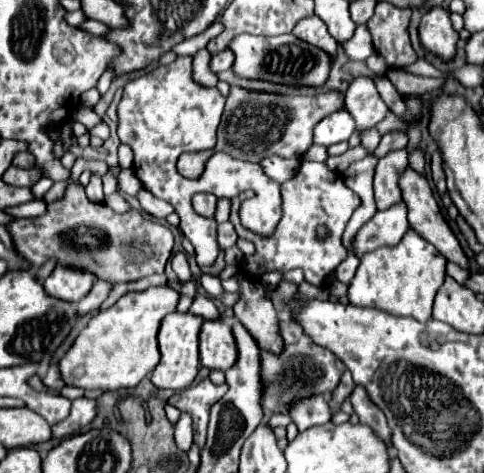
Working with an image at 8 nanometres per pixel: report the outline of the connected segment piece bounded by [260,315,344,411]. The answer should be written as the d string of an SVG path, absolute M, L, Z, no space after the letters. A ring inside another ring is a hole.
M288 315L280 317L280 335L286 343L284 351L280 355L270 355L262 353L262 379L264 379L264 399L262 407L264 411L280 411L286 409L294 399L314 395L314 393L324 393L324 391L334 391L342 373L344 373L344 363L328 349L318 347L304 331L294 323Z

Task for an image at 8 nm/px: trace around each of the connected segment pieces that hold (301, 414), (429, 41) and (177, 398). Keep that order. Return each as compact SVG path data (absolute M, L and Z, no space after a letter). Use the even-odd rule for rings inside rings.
M314 395L314 399L298 399L298 403L288 407L288 413L298 431L306 431L314 425L324 425L330 421L330 407L326 397L328 395Z
M434 7L432 11L428 11L422 21L420 21L420 41L424 45L424 49L428 49L432 55L440 57L444 63L454 61L456 53L458 53L458 33L454 31L448 11Z
M200 381L184 391L175 393L168 403L178 407L182 413L188 413L192 417L192 429L194 429L194 443L202 449L206 443L206 427L208 427L208 415L210 407L222 399L226 393L226 385L214 385Z

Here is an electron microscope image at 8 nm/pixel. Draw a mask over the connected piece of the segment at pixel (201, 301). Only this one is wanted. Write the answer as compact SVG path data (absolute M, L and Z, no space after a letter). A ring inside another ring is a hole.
M196 293L190 311L196 313L196 315L200 315L200 317L204 317L204 319L220 319L218 305L212 299L208 299L208 297L200 295L200 293Z

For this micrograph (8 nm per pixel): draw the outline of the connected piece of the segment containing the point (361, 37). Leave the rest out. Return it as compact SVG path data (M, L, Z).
M358 25L354 35L346 41L340 41L340 47L344 49L344 53L352 59L352 61L366 61L374 49L372 49L372 39L368 33L366 25Z

